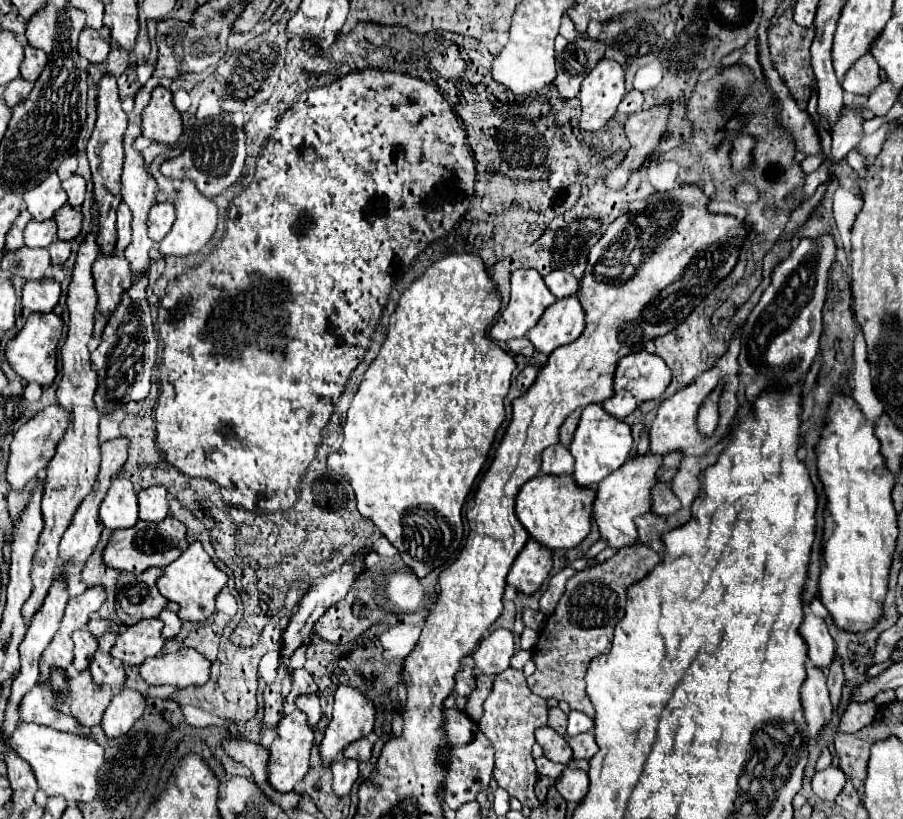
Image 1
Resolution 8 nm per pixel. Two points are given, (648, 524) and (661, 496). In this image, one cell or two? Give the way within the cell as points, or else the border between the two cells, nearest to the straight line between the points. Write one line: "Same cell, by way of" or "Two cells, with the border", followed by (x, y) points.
Two cells, with the border (650, 511), (652, 512), (652, 514), (656, 514), (656, 516), (668, 517), (671, 515), (676, 515), (681, 510), (681, 508)

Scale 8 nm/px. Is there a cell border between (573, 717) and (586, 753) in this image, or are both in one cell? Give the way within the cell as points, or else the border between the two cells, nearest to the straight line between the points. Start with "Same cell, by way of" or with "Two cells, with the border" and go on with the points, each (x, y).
Two cells, with the border (567, 737), (574, 737), (578, 734), (583, 734), (584, 732), (593, 731)

